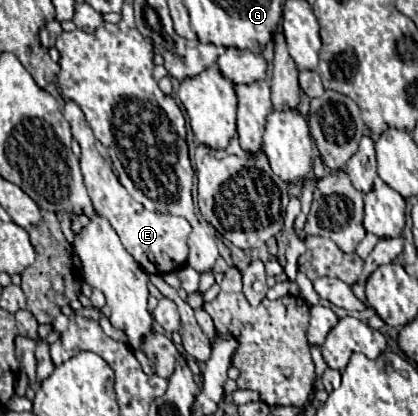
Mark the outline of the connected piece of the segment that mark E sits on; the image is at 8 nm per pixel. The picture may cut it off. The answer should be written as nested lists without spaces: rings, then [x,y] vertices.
[[[66,101],[64,117],[70,123],[72,137],[78,141],[78,145],[82,149],[80,167],[82,167],[88,195],[90,195],[94,207],[100,211],[100,215],[106,217],[110,221],[110,225],[114,227],[124,249],[150,275],[162,275],[162,273],[170,273],[170,271],[176,271],[178,267],[182,267],[188,259],[188,245],[186,245],[188,231],[190,231],[188,221],[180,219],[176,215],[168,215],[168,213],[164,215],[164,213],[146,211],[140,203],[136,203],[128,195],[128,191],[120,185],[120,181],[116,179],[116,173],[112,171],[112,167],[96,151],[96,139],[94,139],[94,133],[90,129],[82,109],[74,101]]]

